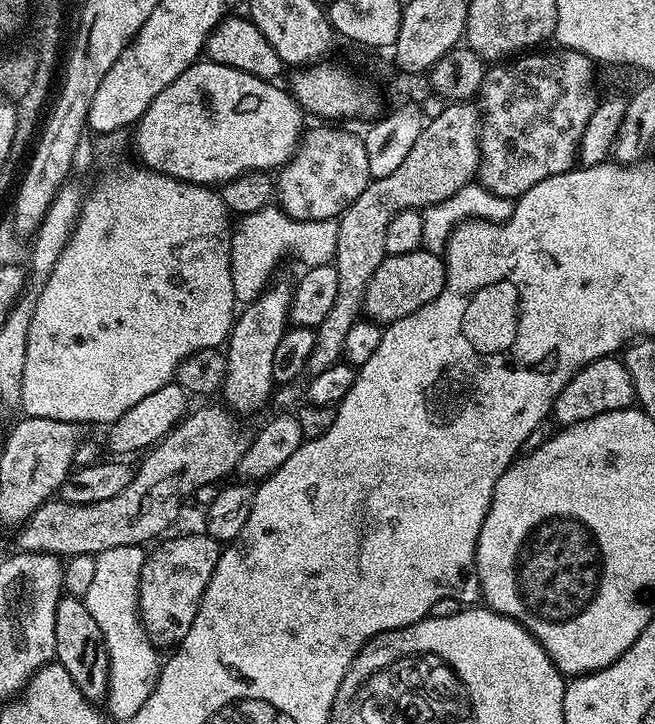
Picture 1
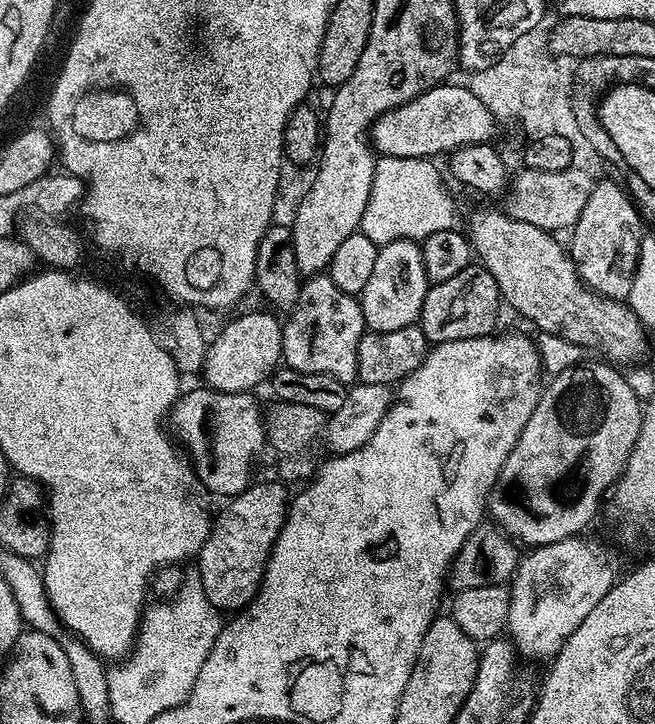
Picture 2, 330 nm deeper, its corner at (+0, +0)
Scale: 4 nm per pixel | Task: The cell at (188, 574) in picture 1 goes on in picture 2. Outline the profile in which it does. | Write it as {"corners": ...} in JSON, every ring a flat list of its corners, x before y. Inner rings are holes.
{"corners":[[272,480,261,484,249,483,215,517,214,527,206,542,200,547,198,567,202,578,202,590,213,608,235,614,245,608,258,594,274,542,288,517,290,492,285,485]]}

